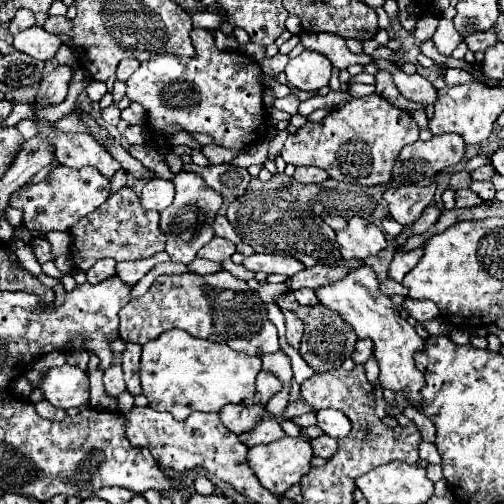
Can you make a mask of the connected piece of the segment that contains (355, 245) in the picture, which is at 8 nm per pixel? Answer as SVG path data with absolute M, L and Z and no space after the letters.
M349 218L349 228L337 232L337 242L345 260L365 260L387 248L385 234L375 224L363 218Z

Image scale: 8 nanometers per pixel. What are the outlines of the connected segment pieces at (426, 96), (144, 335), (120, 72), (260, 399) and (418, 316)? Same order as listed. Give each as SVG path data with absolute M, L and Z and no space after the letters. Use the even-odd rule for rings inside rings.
M375 60L375 64L379 70L387 70L391 74L393 84L399 88L399 92L405 98L419 102L419 104L425 104L425 106L433 104L437 90L433 88L433 84L427 78L423 78L419 74L405 74L397 64L387 62L387 60Z
M219 270L215 274L205 274L205 276L191 274L191 272L171 274L171 276L163 274L163 276L155 278L155 282L151 284L151 288L143 296L133 298L119 312L119 320L121 320L121 324L119 324L119 336L125 342L131 340L131 342L137 342L137 344L145 344L147 340L157 338L165 330L181 328L181 330L187 330L195 338L207 338L207 340L213 340L213 342L225 342L229 348L245 352L245 354L251 354L251 356L263 356L267 352L277 352L279 350L277 328L267 318L265 302L259 300L259 294L253 292L247 282L235 278L227 270ZM223 290L233 290L233 298L227 300L227 306L229 306L227 310L223 310Z
M135 58L121 60L119 62L119 68L117 68L117 80L123 80L125 82L137 70L137 66L139 66L139 60L135 60Z
M261 370L257 374L257 392L255 392L253 404L267 404L269 398L273 394L277 394L281 388L283 388L283 384L281 384L281 380L277 376L273 376L271 372Z
M409 296L403 300L403 310L405 310L411 318L415 318L417 322L431 320L431 318L439 316L437 306L435 306L433 302L429 302L429 300L415 300L415 298L409 298Z

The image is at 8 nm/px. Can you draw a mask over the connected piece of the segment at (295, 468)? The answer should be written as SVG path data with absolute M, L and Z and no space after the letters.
M281 438L281 440L275 440L267 446L253 446L247 454L247 460L249 460L249 466L255 470L259 482L269 490L273 492L275 496L283 496L291 486L299 484L301 478L305 474L309 474L311 470L311 458L313 458L313 450L311 450L311 444L307 440L301 440L301 438Z

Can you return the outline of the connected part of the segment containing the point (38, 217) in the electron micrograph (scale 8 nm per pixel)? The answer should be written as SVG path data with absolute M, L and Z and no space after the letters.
M57 166L43 182L21 188L11 196L11 206L23 210L23 224L33 232L39 230L39 234L47 234L49 230L63 230L67 232L77 220L93 212L97 206L105 202L109 196L109 180L97 172L97 168L65 168Z

